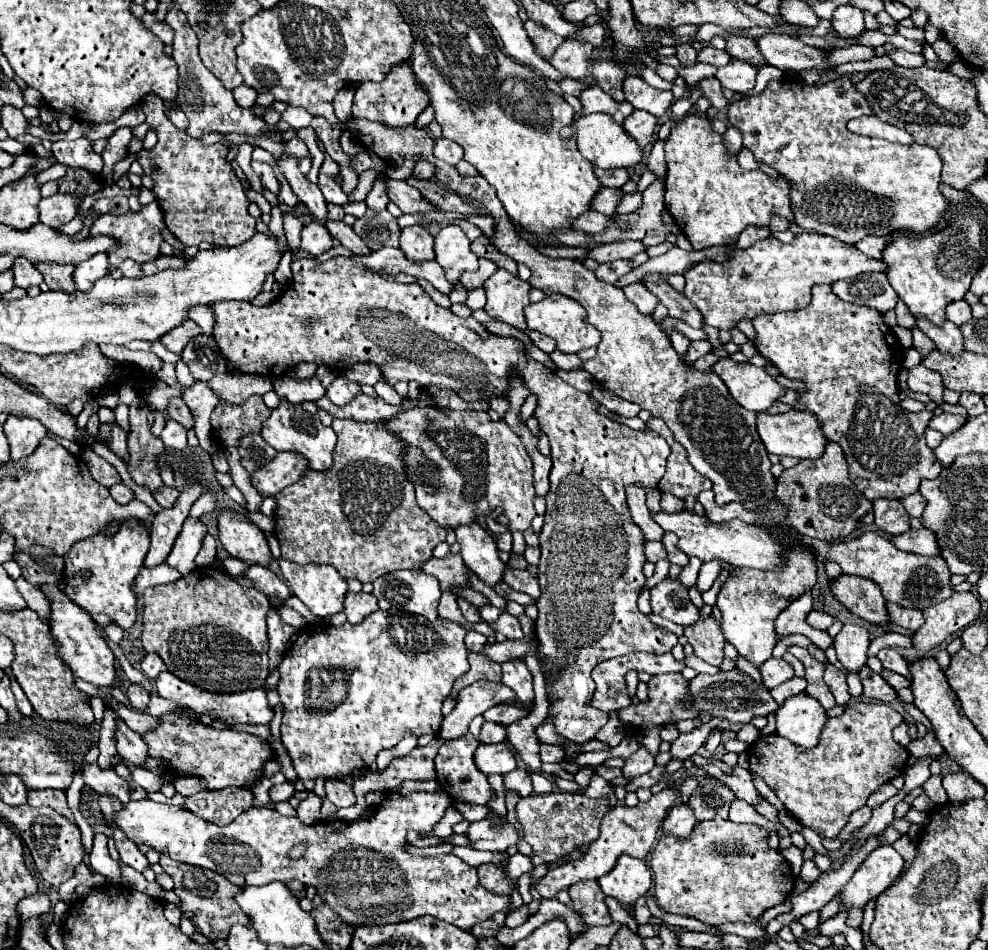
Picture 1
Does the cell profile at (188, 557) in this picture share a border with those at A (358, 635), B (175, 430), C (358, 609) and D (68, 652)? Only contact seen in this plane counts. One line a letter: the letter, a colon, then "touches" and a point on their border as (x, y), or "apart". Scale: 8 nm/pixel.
A: apart
B: apart
C: apart
D: apart

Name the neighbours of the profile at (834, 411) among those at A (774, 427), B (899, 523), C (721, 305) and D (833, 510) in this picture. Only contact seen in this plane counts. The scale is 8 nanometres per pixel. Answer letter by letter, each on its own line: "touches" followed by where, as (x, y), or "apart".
A: touches (817, 420)
B: touches (886, 498)
C: touches (798, 308)
D: touches (848, 471)

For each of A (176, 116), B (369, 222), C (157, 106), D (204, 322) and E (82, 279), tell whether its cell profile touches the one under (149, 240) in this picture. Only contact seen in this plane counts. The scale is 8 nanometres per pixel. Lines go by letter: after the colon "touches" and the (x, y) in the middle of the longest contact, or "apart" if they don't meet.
A: apart
B: apart
C: touches (161, 210)
D: apart
E: touches (107, 258)

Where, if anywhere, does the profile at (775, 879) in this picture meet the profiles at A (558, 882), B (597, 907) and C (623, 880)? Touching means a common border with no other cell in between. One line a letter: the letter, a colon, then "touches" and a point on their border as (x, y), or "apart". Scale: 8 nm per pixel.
A: touches (650, 852)
B: apart
C: touches (652, 874)

